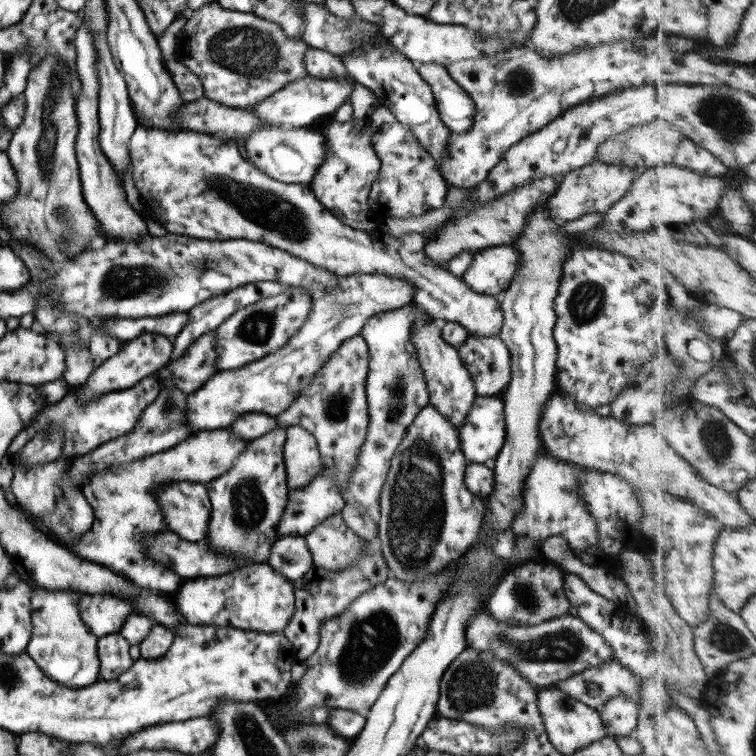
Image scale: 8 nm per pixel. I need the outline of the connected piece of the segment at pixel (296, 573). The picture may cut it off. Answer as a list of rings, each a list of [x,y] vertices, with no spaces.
[[[284,536],[276,540],[266,563],[290,581],[300,580],[313,566],[306,538]]]

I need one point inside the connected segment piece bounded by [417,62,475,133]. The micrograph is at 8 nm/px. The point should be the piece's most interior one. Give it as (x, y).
(456, 108)

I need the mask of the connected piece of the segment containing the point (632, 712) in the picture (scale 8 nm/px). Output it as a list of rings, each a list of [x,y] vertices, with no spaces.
[[[616,695],[603,704],[599,715],[606,727],[606,736],[633,736],[639,717],[639,706],[632,697]]]

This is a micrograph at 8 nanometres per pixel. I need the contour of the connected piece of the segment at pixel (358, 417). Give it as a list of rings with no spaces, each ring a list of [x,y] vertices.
[[[361,335],[348,338],[336,353],[328,357],[324,367],[308,379],[302,393],[282,413],[274,416],[277,426],[286,430],[300,426],[317,441],[318,451],[324,467],[336,468],[337,484],[343,497],[350,475],[354,471],[356,454],[364,444],[369,422],[366,402],[366,376],[370,362],[369,348]]]

